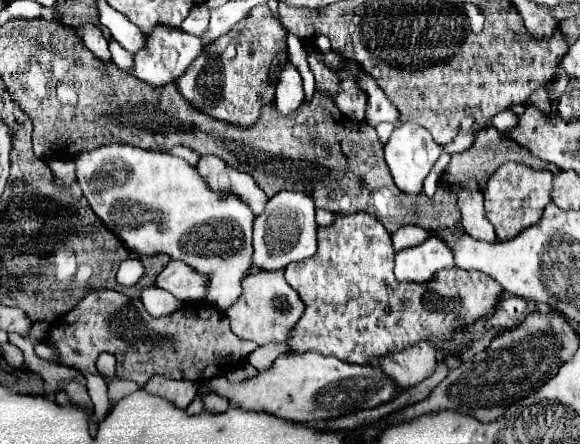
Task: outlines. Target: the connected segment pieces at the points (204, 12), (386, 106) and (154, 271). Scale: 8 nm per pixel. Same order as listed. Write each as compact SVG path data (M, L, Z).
M200 5L190 9L186 21L182 23L182 29L194 35L202 35L208 29L208 23L210 23L210 9L206 5Z
M362 75L362 87L368 93L368 123L372 127L376 127L382 121L390 121L392 125L396 125L400 121L400 111L390 103L390 99L386 97L386 93L374 83L374 79L370 75Z
M158 253L156 257L146 257L146 259L142 259L142 263L146 265L146 275L144 275L144 285L148 285L148 283L154 283L154 277L158 277L158 273L166 267L166 263L168 263L168 259L170 257L166 257L164 253Z

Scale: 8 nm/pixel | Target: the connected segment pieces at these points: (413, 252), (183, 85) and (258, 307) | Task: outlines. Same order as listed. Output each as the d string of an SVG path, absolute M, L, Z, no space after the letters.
M440 237L396 253L394 275L398 281L428 281L436 271L454 266L453 252Z
M258 5L230 29L228 41L230 53L202 51L186 73L178 77L176 85L182 97L198 111L224 123L250 127L258 121L262 107L272 101L280 71L288 63L286 33L272 17L268 5Z
M254 269L242 283L244 293L240 299L226 311L226 317L230 319L232 333L240 339L254 341L258 345L266 343L282 343L294 329L296 321L302 317L302 305L298 293L286 283L284 271L264 271Z

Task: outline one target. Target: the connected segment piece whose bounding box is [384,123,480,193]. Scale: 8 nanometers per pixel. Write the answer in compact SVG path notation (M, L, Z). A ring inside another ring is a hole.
M402 123L398 125L388 143L384 145L384 151L386 151L386 163L392 171L392 177L394 177L394 183L398 189L402 189L404 193L420 193L422 191L422 183L426 179L426 175L430 173L434 161L442 155L442 153L456 154L464 149L468 149L472 145L472 141L476 139L476 133L480 129L471 129L470 131L460 131L455 140L446 145L438 145L434 143L434 139L430 137L430 133L426 129L422 129L420 125L414 125L414 123Z

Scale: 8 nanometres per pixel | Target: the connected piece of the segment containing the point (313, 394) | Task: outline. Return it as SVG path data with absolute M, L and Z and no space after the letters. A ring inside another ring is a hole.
M318 353L278 357L274 365L240 383L230 383L224 375L212 377L210 385L216 395L230 401L230 405L244 411L268 413L292 423L312 423L346 415L358 409L370 409L386 403L396 395L396 385L390 379L380 381L382 371L372 365L350 365L336 357L322 357Z

